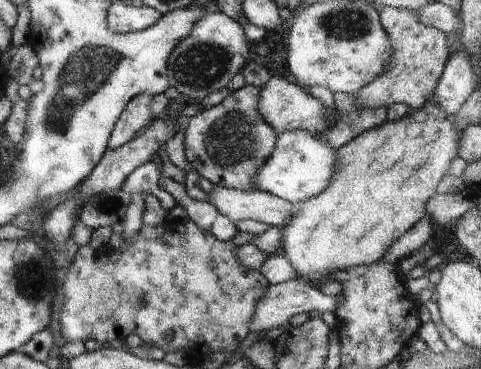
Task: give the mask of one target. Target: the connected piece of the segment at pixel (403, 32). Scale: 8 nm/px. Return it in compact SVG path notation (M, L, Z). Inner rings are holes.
M384 6L379 11L380 24L392 40L392 62L380 74L380 78L370 82L354 96L362 108L387 108L397 103L407 104L420 110L435 96L436 86L443 77L443 70L451 58L450 40L443 31L420 22L418 12L404 8Z

